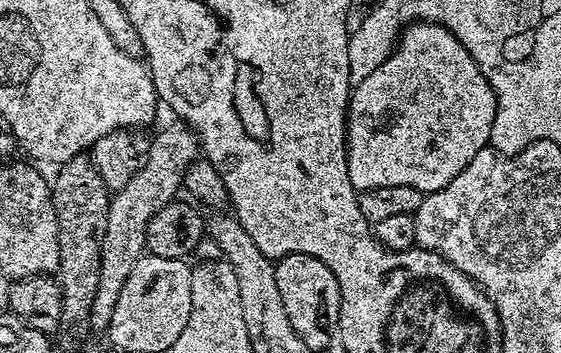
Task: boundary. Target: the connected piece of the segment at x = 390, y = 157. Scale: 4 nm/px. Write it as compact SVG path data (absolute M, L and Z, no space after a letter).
M426 21L412 23L411 26L402 30L391 56L381 65L377 65L377 69L373 69L373 73L369 73L369 77L365 77L365 81L354 84L351 100L347 102L349 181L355 186L356 192L377 189L385 185L409 185L424 193L441 189L445 185L449 185L449 181L453 181L453 177L457 177L457 173L461 173L461 169L465 169L465 165L469 165L469 161L473 161L473 157L477 157L477 153L481 153L483 147L490 144L491 130L496 117L497 97L493 93L489 81L485 81L485 77L473 61L473 57L469 57L465 45L461 45L461 41L457 41L457 37L453 37L453 33L449 33L440 23Z

